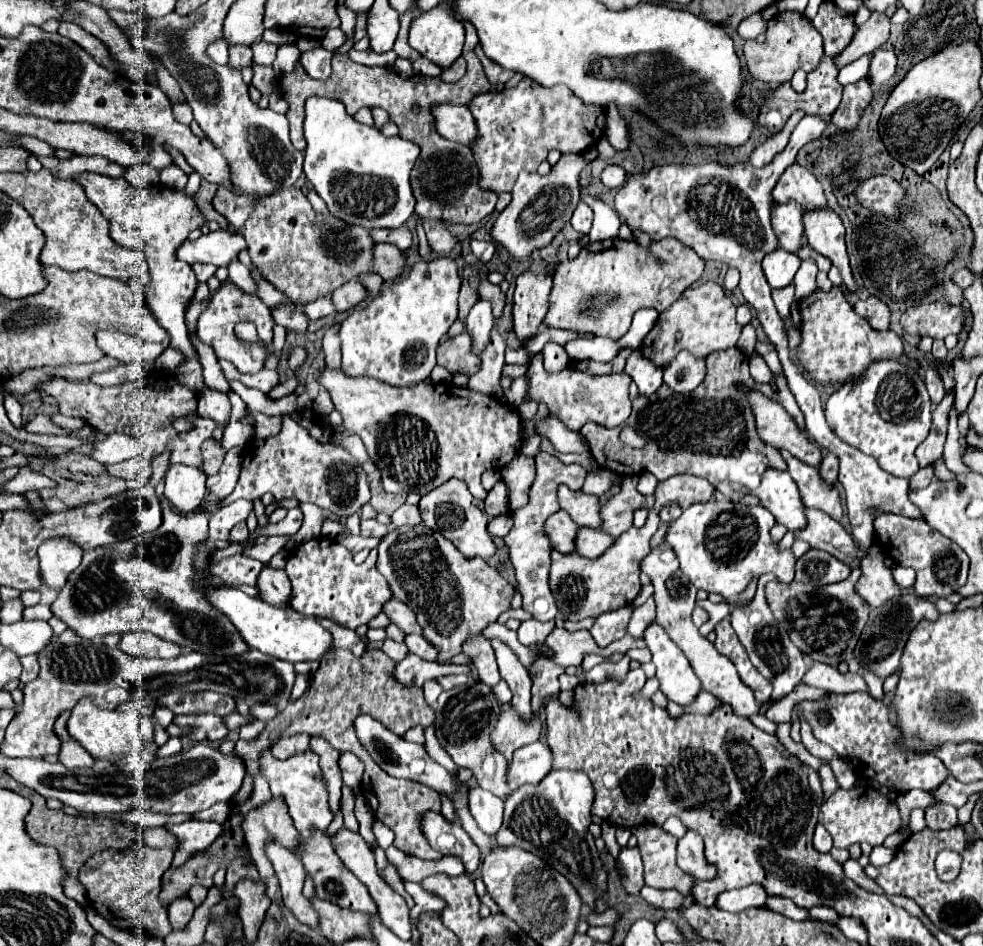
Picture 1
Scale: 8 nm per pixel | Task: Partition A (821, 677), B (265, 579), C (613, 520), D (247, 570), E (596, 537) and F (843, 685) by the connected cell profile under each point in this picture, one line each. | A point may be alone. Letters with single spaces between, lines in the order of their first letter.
A F
B
C
D
E

